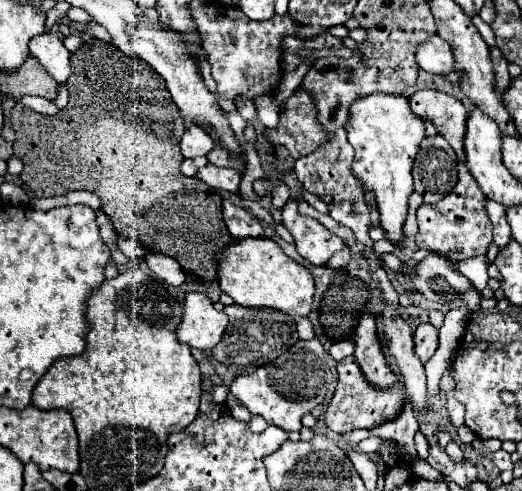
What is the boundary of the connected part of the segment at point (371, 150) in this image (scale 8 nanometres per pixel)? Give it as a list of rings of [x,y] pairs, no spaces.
[[[371,94],[369,98],[361,98],[351,106],[351,116],[353,120],[347,128],[347,138],[355,148],[353,170],[363,182],[365,190],[375,194],[381,212],[381,228],[393,242],[401,242],[401,226],[407,216],[407,198],[413,192],[411,168],[421,140],[427,138],[425,122],[411,112],[407,96],[399,94]]]

